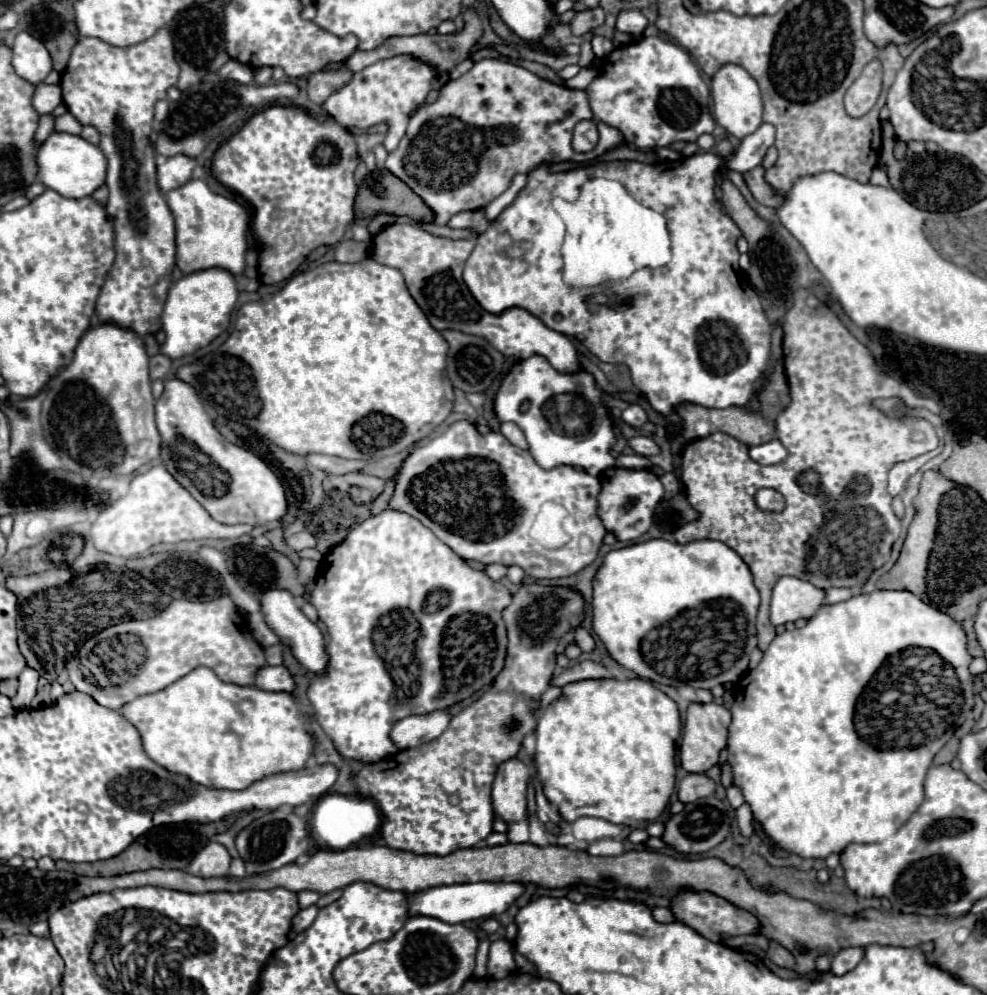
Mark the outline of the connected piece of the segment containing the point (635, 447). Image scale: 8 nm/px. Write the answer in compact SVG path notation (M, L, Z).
M642 435L632 437L632 439L628 439L628 445L630 445L630 449L632 449L634 453L638 453L638 455L650 457L650 455L660 453L660 447L658 447L650 437L642 437Z

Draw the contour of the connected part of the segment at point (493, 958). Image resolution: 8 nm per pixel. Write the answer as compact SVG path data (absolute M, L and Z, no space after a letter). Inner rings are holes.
M498 939L490 945L490 959L488 959L488 975L494 979L504 979L516 971L512 945L506 939Z

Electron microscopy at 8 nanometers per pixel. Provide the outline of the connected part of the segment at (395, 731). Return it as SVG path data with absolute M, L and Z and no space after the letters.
M436 711L434 715L410 715L392 727L390 739L400 751L418 747L430 739L436 739L448 727L448 723L448 711Z

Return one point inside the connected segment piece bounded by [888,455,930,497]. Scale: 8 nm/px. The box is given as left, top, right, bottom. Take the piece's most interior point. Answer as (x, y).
(898, 479)

